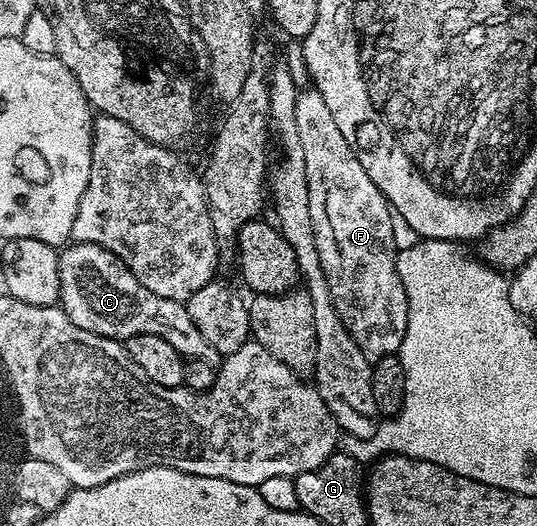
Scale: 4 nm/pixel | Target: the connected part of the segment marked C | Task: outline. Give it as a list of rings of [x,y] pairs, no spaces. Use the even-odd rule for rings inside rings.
[[[76,243],[61,248],[62,256],[56,259],[56,279],[58,275],[58,295],[60,306],[75,327],[88,333],[96,333],[105,339],[125,341],[137,335],[164,337],[172,349],[182,343],[179,352],[184,359],[200,359],[219,366],[222,356],[200,333],[185,302],[174,307],[176,300],[157,296],[146,289],[126,266],[124,260],[113,255],[108,249],[95,243]]]

